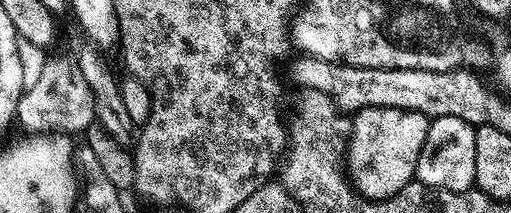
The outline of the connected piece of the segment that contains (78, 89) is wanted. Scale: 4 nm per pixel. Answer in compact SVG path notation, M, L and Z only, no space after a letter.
M58 57L55 61L53 58L47 64L42 77L32 83L20 97L19 106L16 108L16 119L19 125L21 123L32 133L49 131L82 133L97 120L96 95L81 72L75 66L71 67L68 58Z

